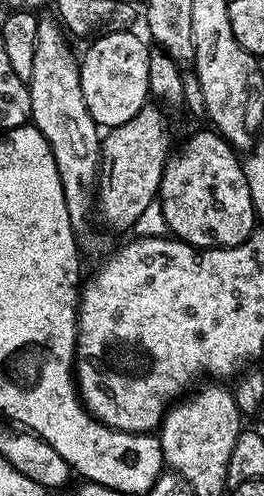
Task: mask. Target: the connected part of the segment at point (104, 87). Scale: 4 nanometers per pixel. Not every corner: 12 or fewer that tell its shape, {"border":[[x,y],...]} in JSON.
{"border":[[130,30],[95,38],[78,71],[99,128],[151,97],[150,46]]}

